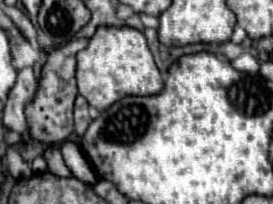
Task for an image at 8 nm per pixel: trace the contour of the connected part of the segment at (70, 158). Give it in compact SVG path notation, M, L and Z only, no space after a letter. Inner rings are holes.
M64 141L62 147L60 147L60 151L62 151L62 157L64 157L66 167L72 171L72 175L76 179L80 179L80 181L84 181L88 185L94 185L94 181L98 181L98 177L94 175L92 167L88 165L86 157L82 155L80 147L74 141Z

